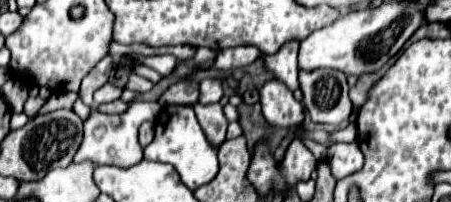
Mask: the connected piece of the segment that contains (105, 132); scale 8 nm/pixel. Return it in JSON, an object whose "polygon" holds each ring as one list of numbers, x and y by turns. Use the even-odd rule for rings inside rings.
{"polygon":[[133,102,127,112,123,114,103,114,97,108,91,110,89,118,83,122,85,124,85,136,83,142,73,158,73,162,83,162,83,160,93,160,97,166,99,164,111,164,119,168,129,168,135,162,143,160,143,148,137,142,137,130,145,120,157,118,161,112,159,102]]}

